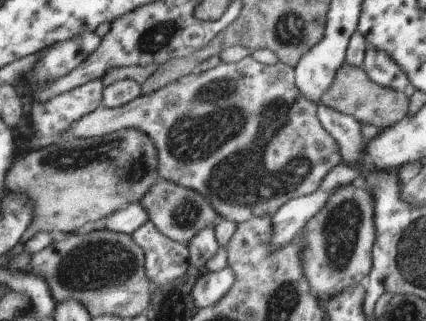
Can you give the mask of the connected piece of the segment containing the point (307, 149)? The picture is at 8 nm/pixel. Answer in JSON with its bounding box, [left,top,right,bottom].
[66,55,341,224]

